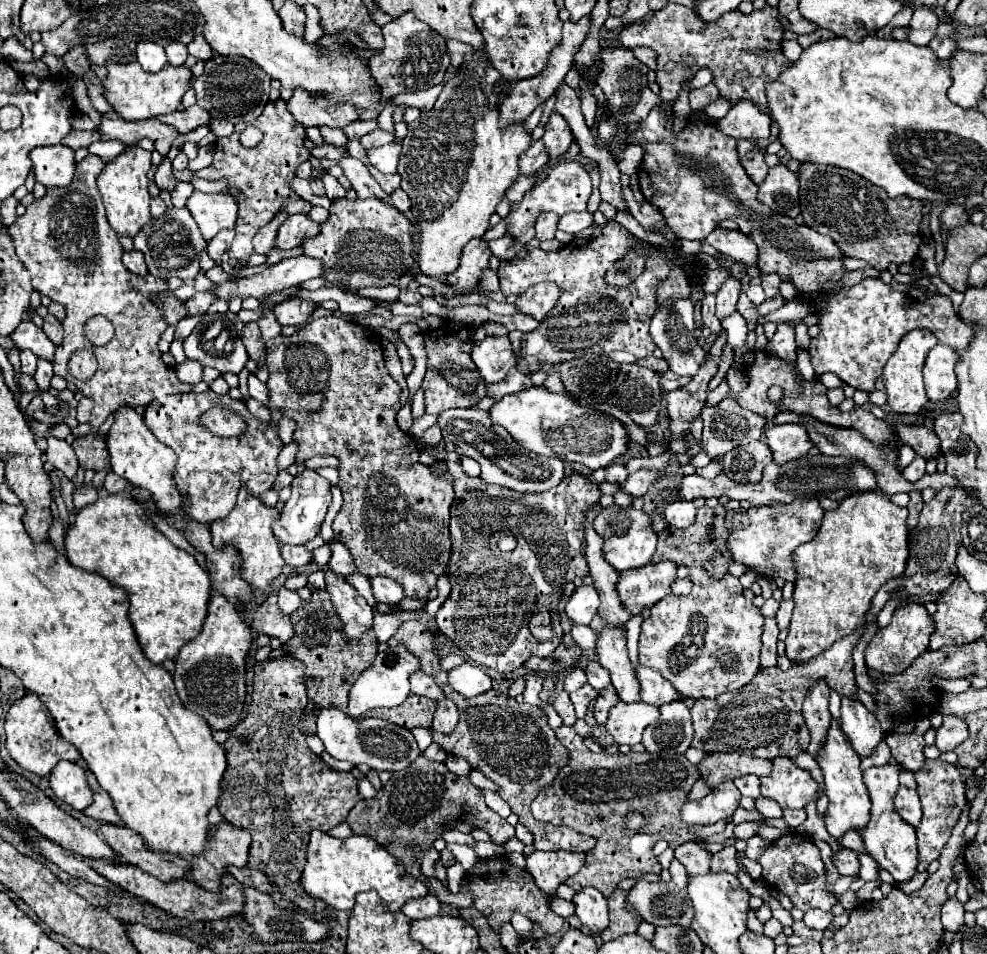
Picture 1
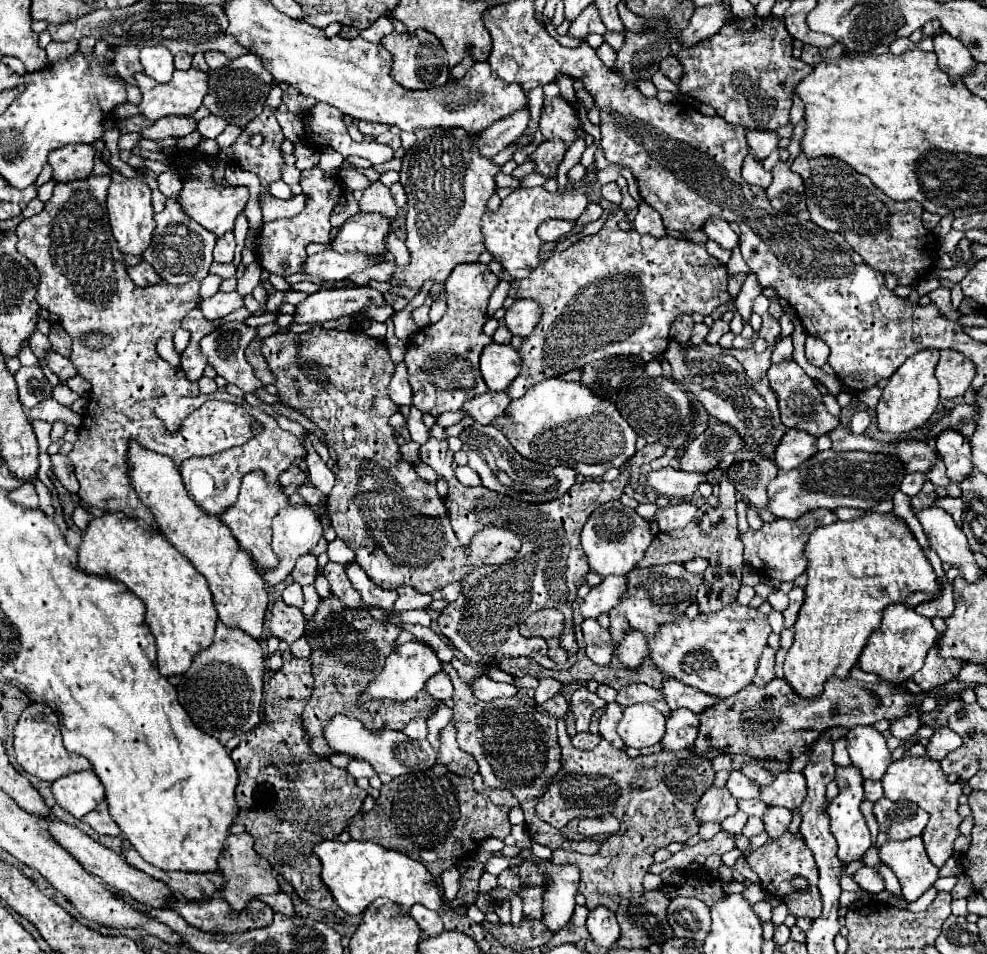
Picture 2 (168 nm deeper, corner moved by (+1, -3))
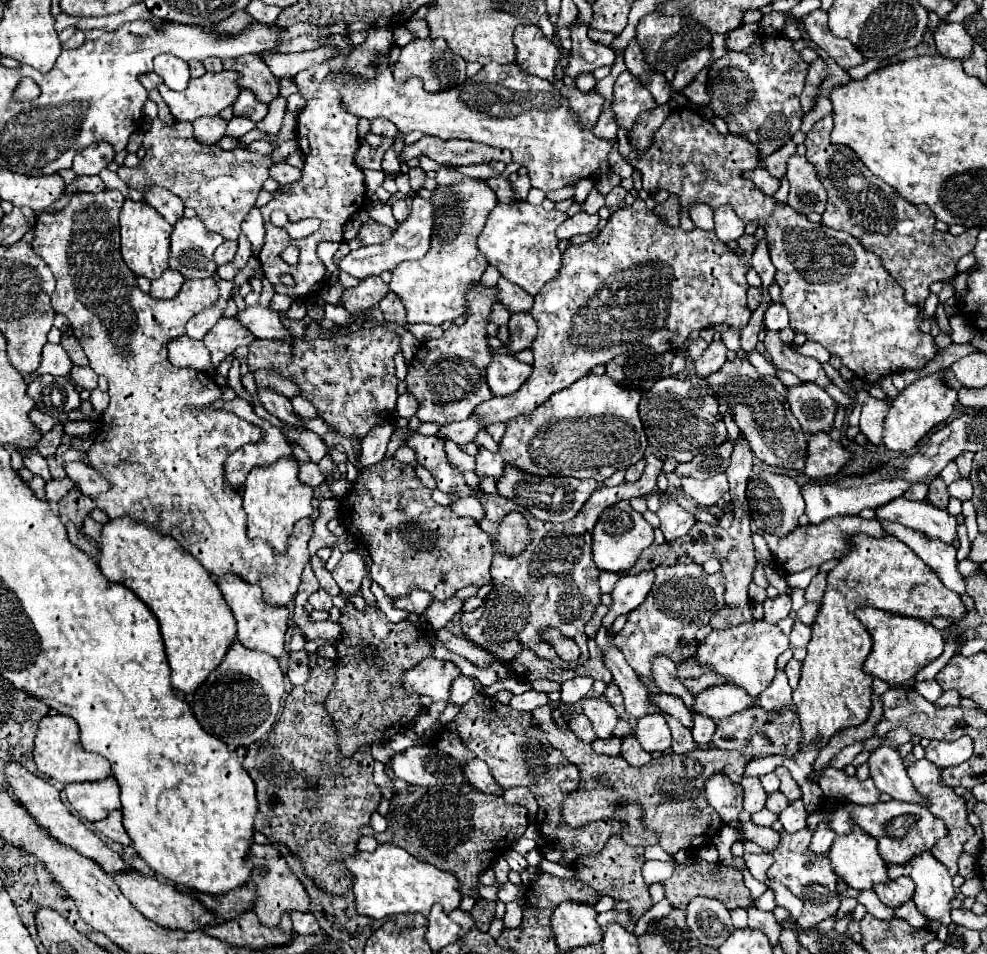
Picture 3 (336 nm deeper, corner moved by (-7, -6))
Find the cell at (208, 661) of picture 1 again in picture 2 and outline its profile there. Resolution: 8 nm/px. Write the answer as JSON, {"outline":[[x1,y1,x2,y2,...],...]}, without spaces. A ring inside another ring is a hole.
{"outline":[[217,621,213,643,207,649,199,651,193,657,191,667,181,675,185,683,177,685,179,703,203,733,213,735,221,743,227,743,231,737,245,735,259,723,259,705,263,701,263,669,265,669,265,655,261,641,253,639,251,635,247,635,237,627,227,627,225,623]]}

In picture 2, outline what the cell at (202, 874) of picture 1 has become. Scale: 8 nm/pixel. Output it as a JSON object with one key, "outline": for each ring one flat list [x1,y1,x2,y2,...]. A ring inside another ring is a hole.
{"outline":[[241,833,241,835,229,835,225,841,225,849,219,855,219,873,225,879,225,885,219,889,219,895,237,911,243,909,247,905,249,899,255,899,257,895,269,895,269,893,277,893,279,885,277,879,273,879,271,875,271,867,269,863,259,857,253,851,253,837,249,833]]}

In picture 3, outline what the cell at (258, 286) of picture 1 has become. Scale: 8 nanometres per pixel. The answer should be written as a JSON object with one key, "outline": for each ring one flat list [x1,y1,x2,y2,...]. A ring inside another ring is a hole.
{"outline":[[413,196,411,200,411,214,405,224,401,224,389,242,385,244,375,244,375,246,363,246,359,250,351,250,341,262,339,268,359,280,369,278,369,276,379,276,383,270,393,270,397,264,405,260,419,260,429,252,429,242,431,242,431,232,433,232,433,204,431,200,425,200,421,196]]}

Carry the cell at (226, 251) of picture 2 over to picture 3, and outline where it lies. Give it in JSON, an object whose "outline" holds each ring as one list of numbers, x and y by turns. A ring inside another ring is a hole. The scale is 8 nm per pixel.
{"outline":[[223,242,223,244,217,248,213,260,215,260,217,266,227,264,227,262,231,262,231,260,235,258,235,252,237,252,237,242]]}

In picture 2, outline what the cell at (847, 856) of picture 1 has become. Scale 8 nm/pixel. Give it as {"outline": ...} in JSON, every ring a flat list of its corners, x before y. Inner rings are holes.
{"outline":[[861,867,857,873,853,873,853,881,861,889,865,889,865,891,869,891,873,895,877,895,879,891,885,889,885,883,883,883,881,875,875,869,871,869,871,867]]}

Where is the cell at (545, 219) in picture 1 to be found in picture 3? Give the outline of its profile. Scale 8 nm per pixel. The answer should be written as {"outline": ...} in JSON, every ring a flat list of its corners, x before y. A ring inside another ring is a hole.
{"outline":[[579,212,579,214,575,214,573,218,565,220,565,222,557,228,557,238,559,238,559,240,569,240,569,238,573,238,573,236,577,236,577,234,591,234,591,232,595,230,597,222,599,222,599,216,597,216,597,214,591,216,591,214]]}

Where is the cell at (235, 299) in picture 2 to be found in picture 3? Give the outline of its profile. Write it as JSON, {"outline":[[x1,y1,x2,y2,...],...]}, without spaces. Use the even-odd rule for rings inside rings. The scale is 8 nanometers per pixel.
{"outline":[[259,304,245,308,243,312,237,314,237,318,261,340,277,340,277,342,293,340,291,334,283,328,279,314,273,310,261,308]]}

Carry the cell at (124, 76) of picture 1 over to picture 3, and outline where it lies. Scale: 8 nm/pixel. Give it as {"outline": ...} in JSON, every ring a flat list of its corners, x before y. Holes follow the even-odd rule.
{"outline":[[233,70,207,72,201,78,191,78,187,90,183,90,183,92,175,92,175,90,167,88,165,84,159,86,159,92,161,92,163,100,167,102,167,106,169,106,169,110,171,110,171,114,173,114,175,120,189,120,189,122,193,122,193,120,197,120,201,116,215,116,223,108,231,106,237,100,239,92,241,92,241,86,237,84,239,78,241,78,241,74,233,72]]}

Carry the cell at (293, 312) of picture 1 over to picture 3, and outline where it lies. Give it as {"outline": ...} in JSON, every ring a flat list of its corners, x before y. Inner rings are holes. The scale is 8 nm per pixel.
{"outline":[[369,276,369,280,361,280,359,286,345,290,341,298,341,306,349,314,355,314,359,310,367,310,377,306,389,292,389,284,385,284,379,276]]}

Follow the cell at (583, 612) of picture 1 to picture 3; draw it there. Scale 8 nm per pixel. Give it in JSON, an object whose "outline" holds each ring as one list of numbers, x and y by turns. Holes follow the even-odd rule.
{"outline":[[653,570,649,572,641,572,635,576,621,576,615,590,611,592,613,596,613,606,609,608,607,616,603,618,603,626,605,630,613,636,613,622,617,616,621,614,629,614,631,610,635,610,639,604,643,604,643,600,647,598,647,594,651,592,655,582,655,574]]}

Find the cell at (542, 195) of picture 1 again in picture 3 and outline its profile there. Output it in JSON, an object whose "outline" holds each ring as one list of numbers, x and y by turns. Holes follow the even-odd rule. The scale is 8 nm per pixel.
{"outline":[[521,200,497,204,487,216,487,224,477,238,477,248,485,256,487,264,495,266,503,278,521,286,531,296,537,296,561,270,561,250,557,246,559,240,555,230,563,220,563,212,547,212,543,206,531,206]]}

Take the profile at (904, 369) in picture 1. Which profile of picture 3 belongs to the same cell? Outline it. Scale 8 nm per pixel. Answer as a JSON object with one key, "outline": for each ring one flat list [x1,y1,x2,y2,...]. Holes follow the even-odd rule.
{"outline":[[943,372,931,374,923,380,913,382,911,386,907,386,903,392,899,392,899,396,891,402,891,410,885,416,885,432,883,432,883,444,893,450,893,452,909,452,911,448,917,446,917,442,937,424,945,422,953,408,955,408,955,400,957,400,957,392,949,386,945,386,945,382,941,380]]}

